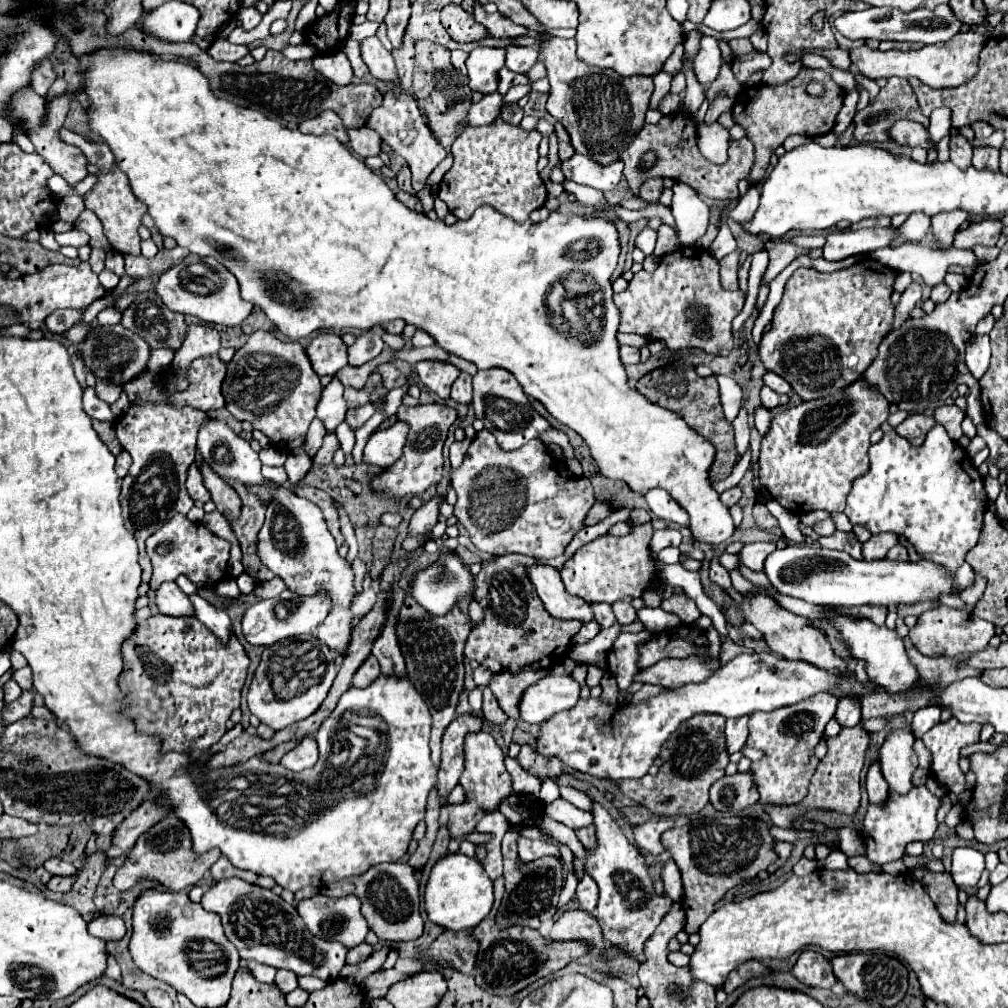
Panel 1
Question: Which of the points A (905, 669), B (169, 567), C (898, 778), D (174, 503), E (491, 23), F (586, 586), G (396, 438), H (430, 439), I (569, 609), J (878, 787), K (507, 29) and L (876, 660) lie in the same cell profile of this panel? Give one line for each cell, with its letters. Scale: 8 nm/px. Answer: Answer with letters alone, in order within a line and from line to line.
A L
B
C
D
E K
F
G
H
I
J

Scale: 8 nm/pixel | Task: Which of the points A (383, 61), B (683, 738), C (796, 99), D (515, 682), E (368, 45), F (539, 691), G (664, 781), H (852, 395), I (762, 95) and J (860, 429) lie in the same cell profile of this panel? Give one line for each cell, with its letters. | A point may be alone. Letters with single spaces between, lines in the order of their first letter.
A E
B G
C I
D
F
H J

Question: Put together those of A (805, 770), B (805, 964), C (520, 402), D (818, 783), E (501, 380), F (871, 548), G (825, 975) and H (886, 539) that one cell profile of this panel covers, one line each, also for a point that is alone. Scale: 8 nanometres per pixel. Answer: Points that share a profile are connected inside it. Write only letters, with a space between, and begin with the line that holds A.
A
B G
C E
D
F H

